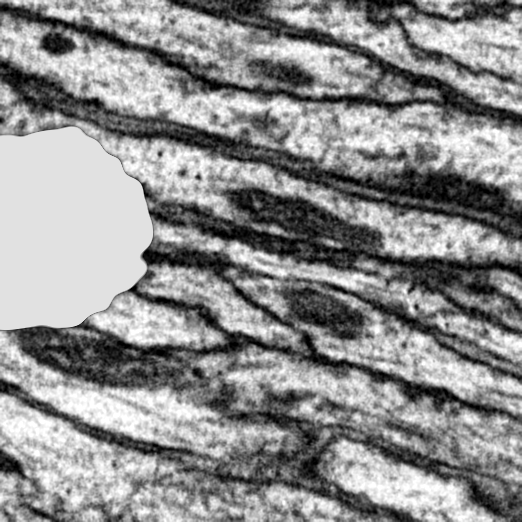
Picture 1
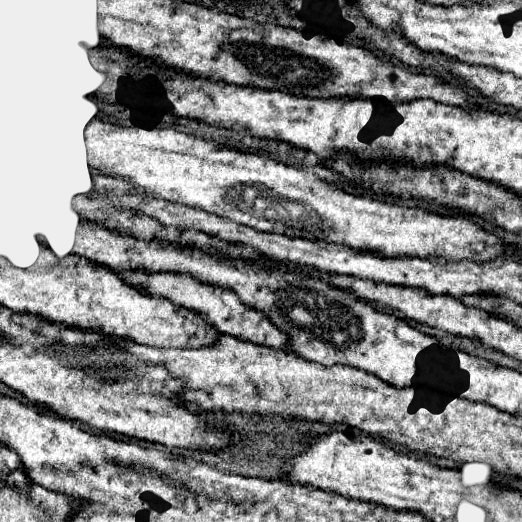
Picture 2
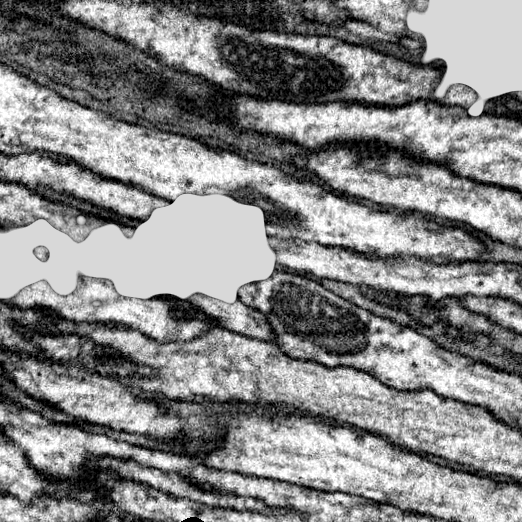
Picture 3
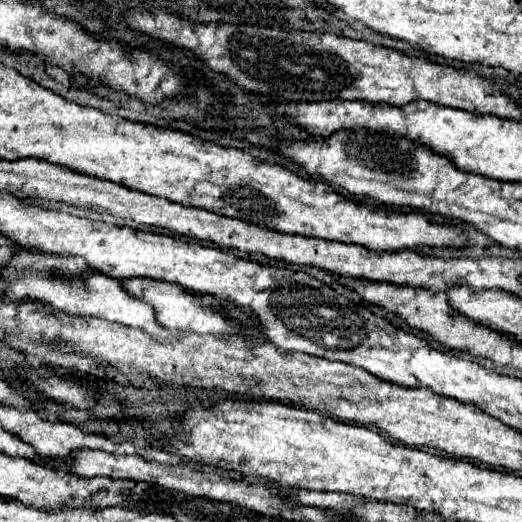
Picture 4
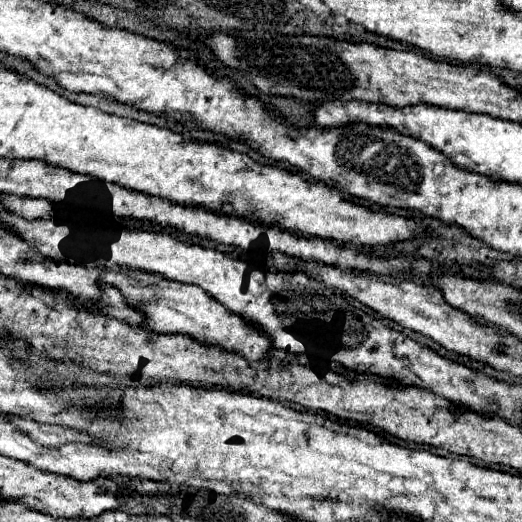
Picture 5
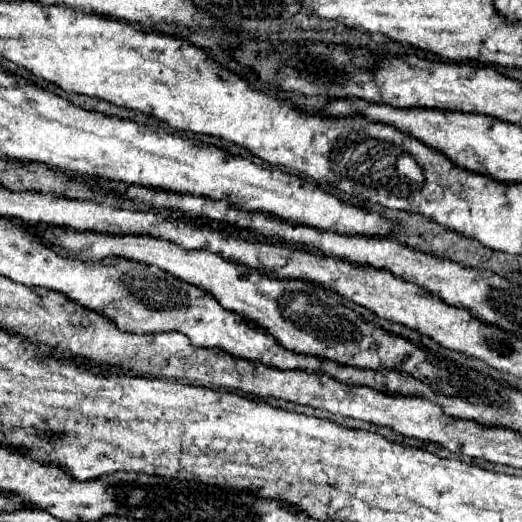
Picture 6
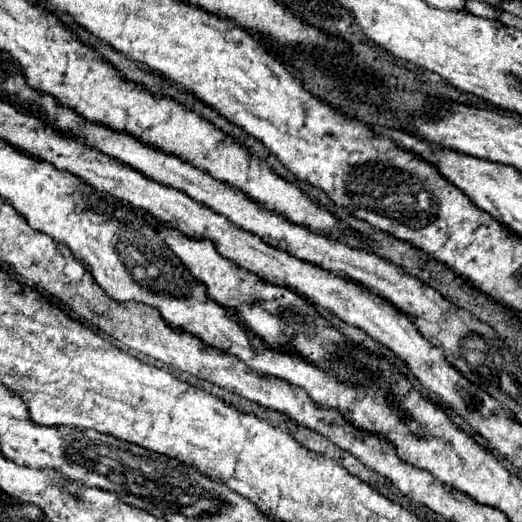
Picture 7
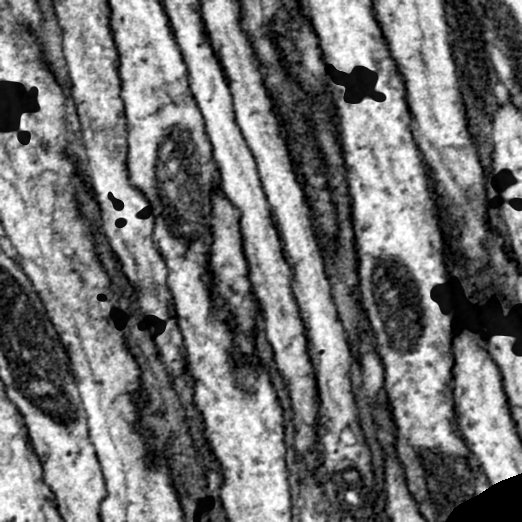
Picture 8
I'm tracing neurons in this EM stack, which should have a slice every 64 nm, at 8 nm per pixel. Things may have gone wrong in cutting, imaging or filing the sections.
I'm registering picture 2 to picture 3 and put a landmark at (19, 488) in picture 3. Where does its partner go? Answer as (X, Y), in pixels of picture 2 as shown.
(21, 488)

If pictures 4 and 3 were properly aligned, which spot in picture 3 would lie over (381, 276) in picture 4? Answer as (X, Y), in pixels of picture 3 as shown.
(381, 281)

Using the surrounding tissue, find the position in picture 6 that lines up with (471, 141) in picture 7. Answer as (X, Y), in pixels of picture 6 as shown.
(435, 98)

